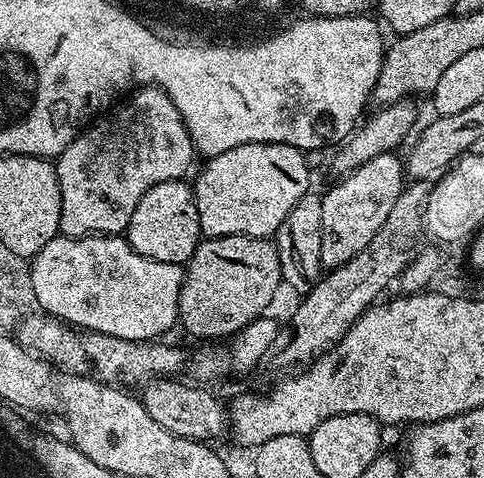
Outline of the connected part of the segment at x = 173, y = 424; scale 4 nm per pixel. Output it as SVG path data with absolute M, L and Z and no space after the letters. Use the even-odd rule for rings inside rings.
M162 376L148 380L140 386L139 396L147 415L159 423L159 427L167 427L171 435L186 437L192 441L204 441L213 443L213 440L227 429L227 409L223 404L217 402L213 393L208 393L208 388L197 383L184 385L181 379L170 379Z

